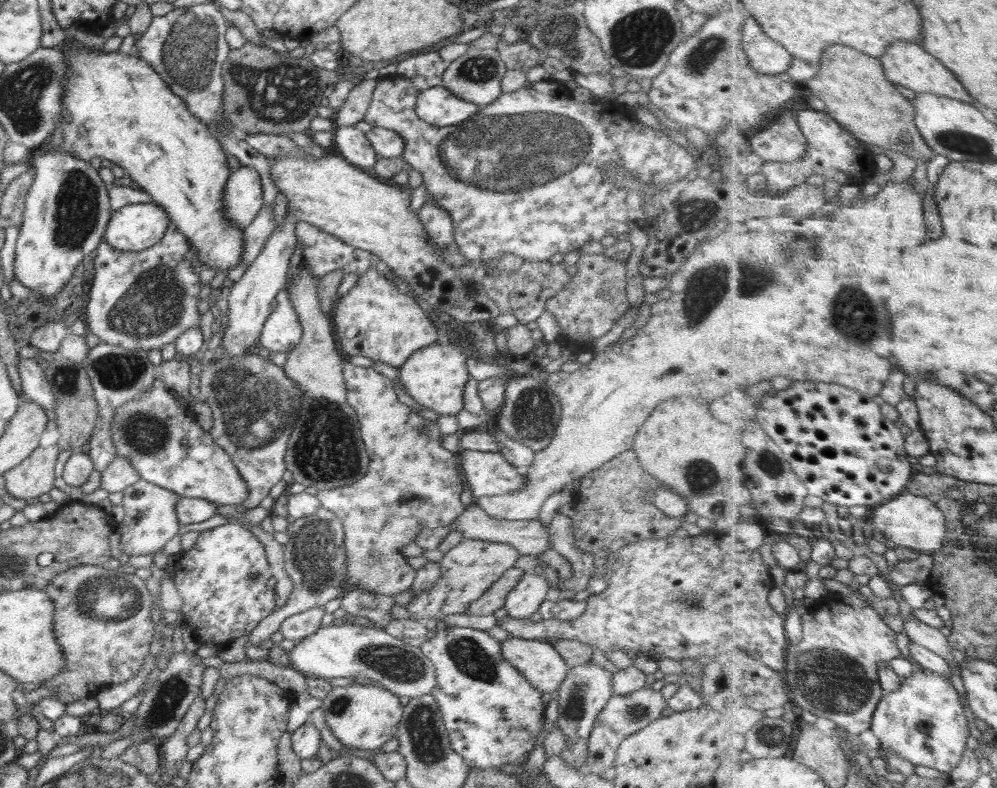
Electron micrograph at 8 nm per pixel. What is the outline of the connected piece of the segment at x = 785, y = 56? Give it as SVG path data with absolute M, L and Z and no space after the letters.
M748 15L744 47L752 59L752 65L762 74L782 74L793 66L795 56L792 51L770 37L754 16Z

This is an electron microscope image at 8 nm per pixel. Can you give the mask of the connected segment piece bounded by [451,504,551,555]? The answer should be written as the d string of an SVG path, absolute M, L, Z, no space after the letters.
M475 504L472 505L472 508L463 510L462 514L451 522L451 530L459 530L466 539L510 544L522 555L539 555L550 549L549 536L551 534L549 534L548 523L542 523L538 519L500 520L492 518Z

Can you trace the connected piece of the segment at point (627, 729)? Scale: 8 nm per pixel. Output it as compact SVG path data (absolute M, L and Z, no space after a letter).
M642 687L626 695L612 695L606 707L598 713L596 724L608 726L622 738L628 738L661 718L666 707L667 700L661 692Z

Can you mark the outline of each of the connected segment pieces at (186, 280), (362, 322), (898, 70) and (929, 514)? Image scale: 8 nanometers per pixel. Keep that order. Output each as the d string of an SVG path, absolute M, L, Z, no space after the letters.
M172 224L158 244L145 250L118 251L102 240L93 265L96 274L83 320L87 333L95 334L101 342L149 352L161 350L185 330L199 327L200 272L204 265Z
M373 265L345 295L338 298L334 309L330 312L333 328L336 328L337 343L342 352L350 357L363 356L372 361L380 361L392 367L402 367L414 352L436 342L438 328L432 323L428 309L420 304L412 294L402 294L389 276L384 276L383 268Z
M893 42L885 56L880 59L885 65L886 74L893 83L903 85L918 93L934 93L943 97L970 102L970 104L978 104L978 100L974 100L970 96L970 92L958 80L958 76L942 60L938 60L936 56L930 54L930 51L926 50L920 43Z
M910 492L904 493L886 505L880 505L869 519L883 532L886 538L897 545L931 554L945 545L945 538L949 532L945 511L932 499Z

